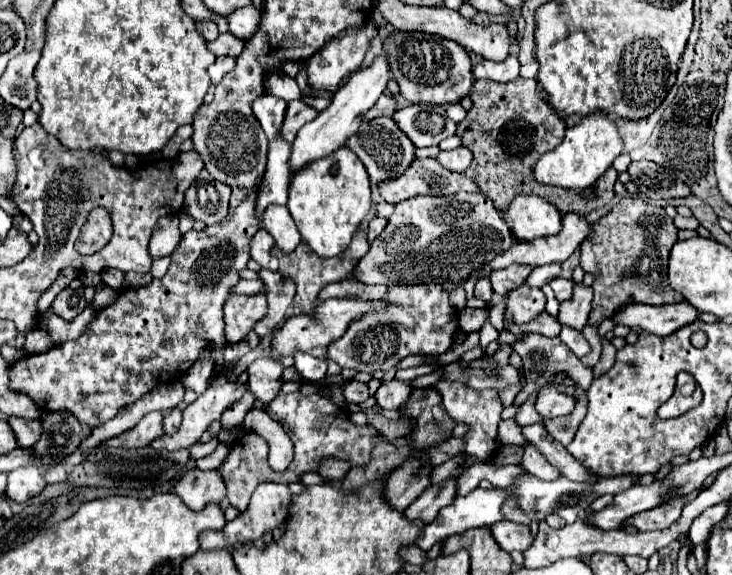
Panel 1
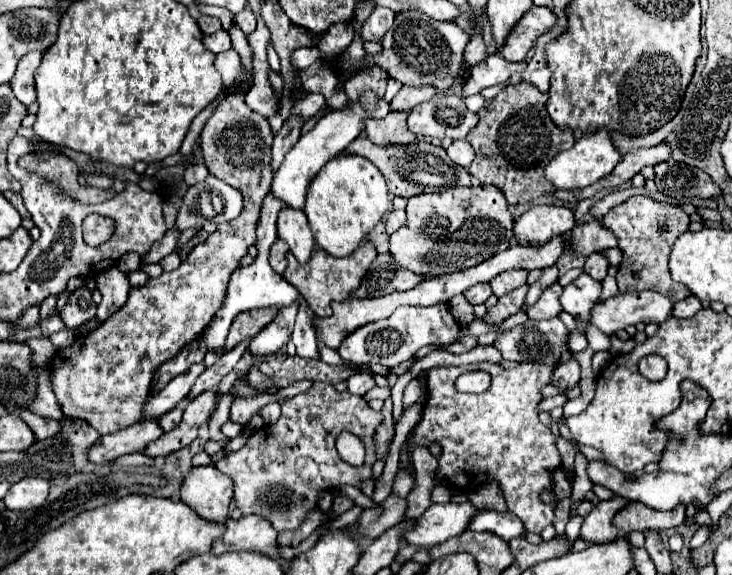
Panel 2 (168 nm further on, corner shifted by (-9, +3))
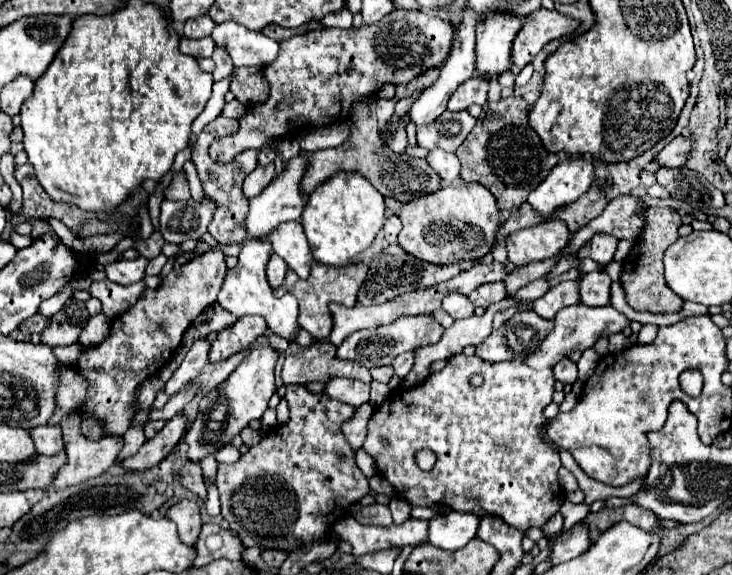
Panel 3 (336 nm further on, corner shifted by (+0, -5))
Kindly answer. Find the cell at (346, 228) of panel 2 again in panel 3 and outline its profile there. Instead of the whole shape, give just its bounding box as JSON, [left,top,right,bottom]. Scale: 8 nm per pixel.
[302,172,386,266]

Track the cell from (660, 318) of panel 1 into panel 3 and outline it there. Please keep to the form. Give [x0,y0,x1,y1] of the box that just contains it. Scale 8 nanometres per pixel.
[364,304,630,532]

